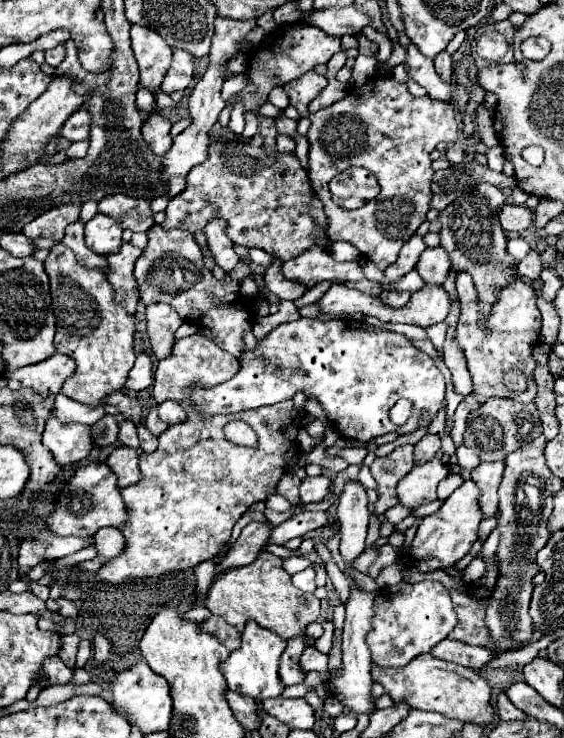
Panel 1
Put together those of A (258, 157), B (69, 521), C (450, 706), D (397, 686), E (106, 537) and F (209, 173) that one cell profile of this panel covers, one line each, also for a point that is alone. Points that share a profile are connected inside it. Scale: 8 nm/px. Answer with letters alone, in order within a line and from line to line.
A F
B
C D
E

